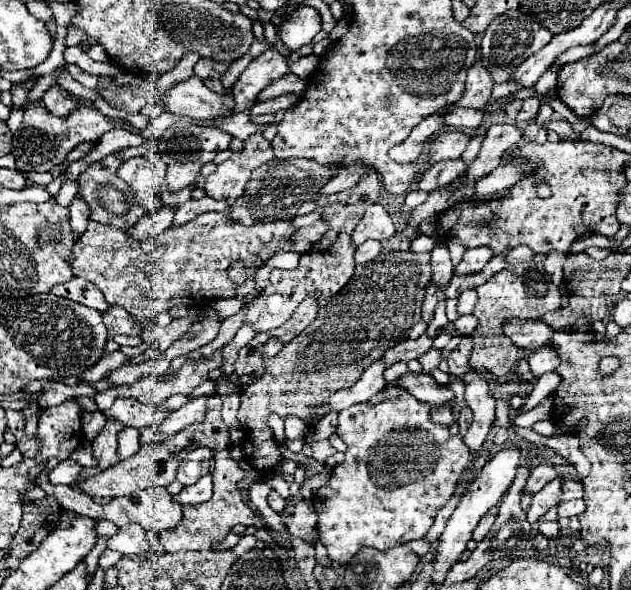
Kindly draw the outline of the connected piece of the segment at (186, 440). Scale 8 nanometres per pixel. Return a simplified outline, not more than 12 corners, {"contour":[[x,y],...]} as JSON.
{"contour":[[220,396],[208,398],[204,422],[160,446],[143,445],[130,458],[74,486],[86,496],[130,496],[166,488],[190,451],[229,446]]}

